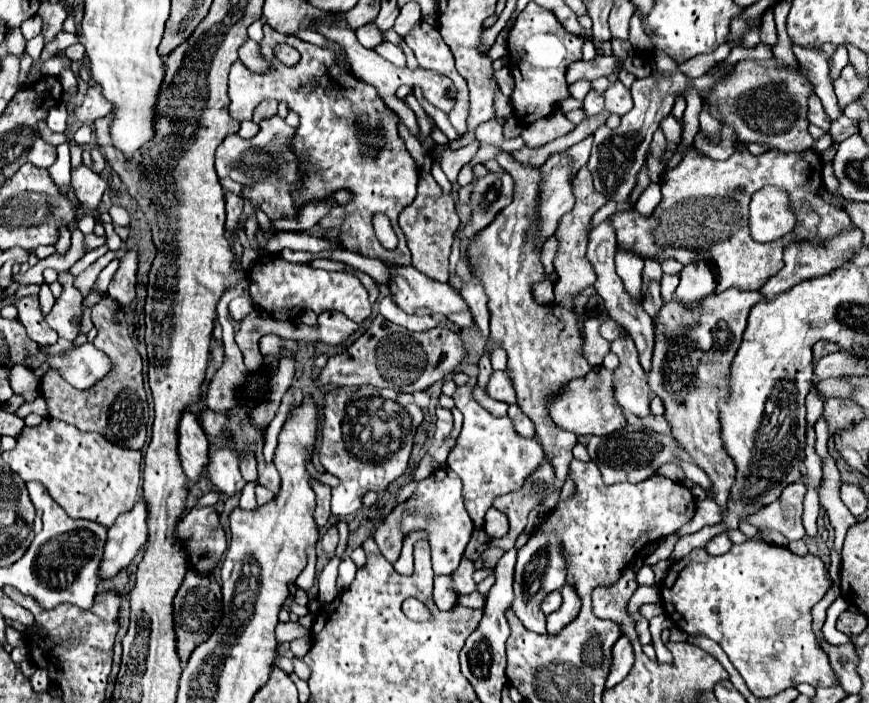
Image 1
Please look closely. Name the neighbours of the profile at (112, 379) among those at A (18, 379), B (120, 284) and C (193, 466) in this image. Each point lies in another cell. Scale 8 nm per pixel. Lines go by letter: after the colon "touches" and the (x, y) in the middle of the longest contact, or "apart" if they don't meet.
A: touches (38, 387)
B: touches (116, 302)
C: apart

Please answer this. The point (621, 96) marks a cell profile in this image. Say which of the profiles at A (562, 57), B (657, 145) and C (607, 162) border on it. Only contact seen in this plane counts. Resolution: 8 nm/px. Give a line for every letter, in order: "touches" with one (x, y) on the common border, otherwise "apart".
A: apart
B: apart
C: touches (632, 102)

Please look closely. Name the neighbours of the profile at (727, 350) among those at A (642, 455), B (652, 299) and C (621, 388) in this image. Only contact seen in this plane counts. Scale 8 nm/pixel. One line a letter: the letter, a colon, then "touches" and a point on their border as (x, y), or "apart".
A: touches (678, 442)
B: touches (659, 310)
C: touches (648, 382)

